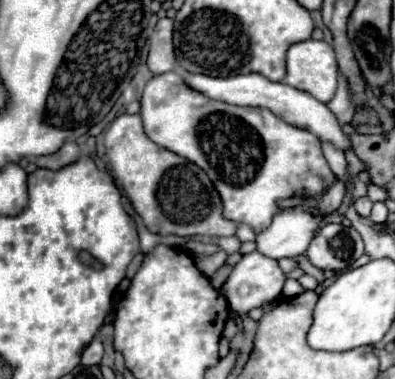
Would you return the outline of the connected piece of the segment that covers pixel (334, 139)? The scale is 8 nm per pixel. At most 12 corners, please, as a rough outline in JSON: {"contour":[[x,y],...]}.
{"contour":[[258,73],[186,75],[184,83],[242,107],[262,107],[350,149],[334,113],[308,93]]}

